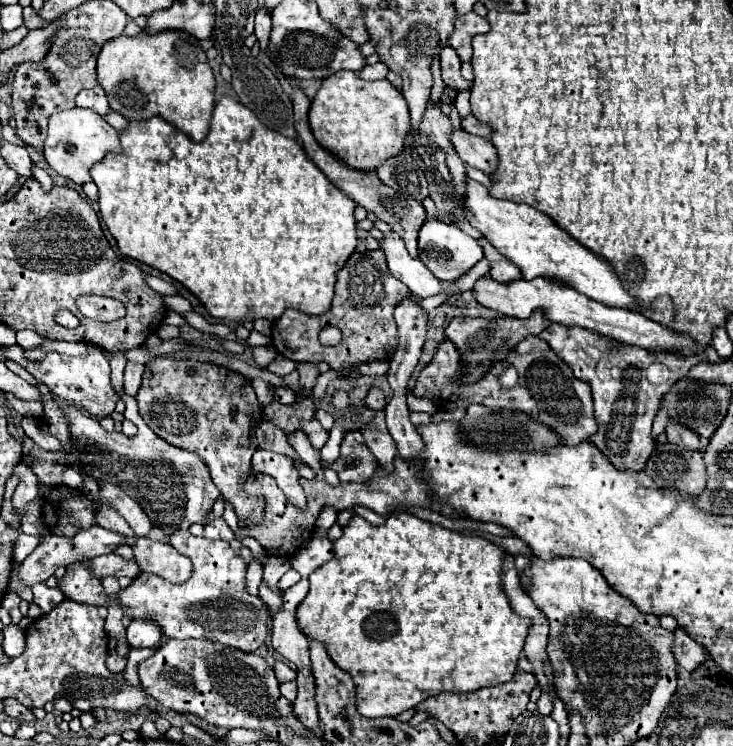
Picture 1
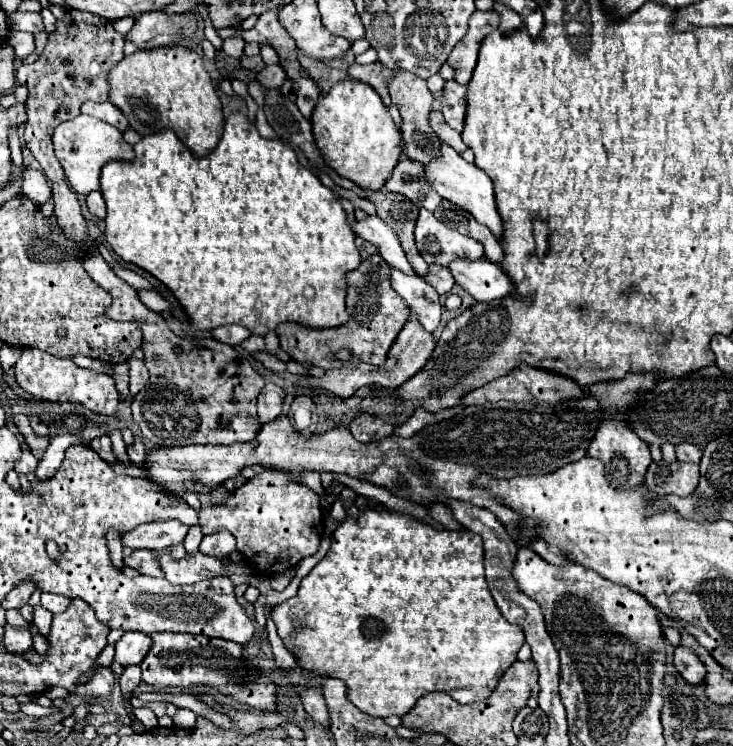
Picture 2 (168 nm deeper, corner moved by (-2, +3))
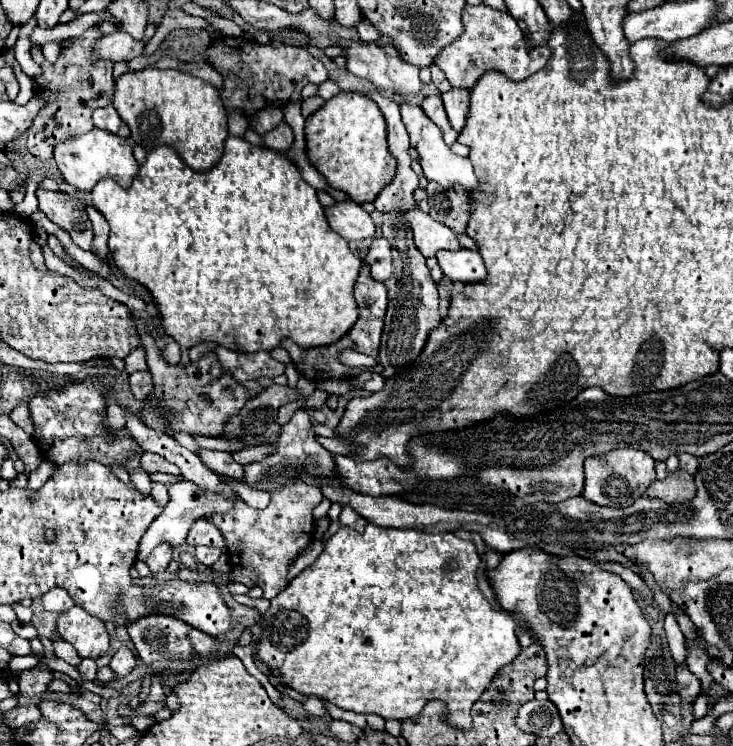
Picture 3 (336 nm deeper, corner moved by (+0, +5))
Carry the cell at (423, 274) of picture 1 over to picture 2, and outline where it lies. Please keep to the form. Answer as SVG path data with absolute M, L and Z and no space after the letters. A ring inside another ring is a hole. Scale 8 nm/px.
M367 216L367 220L355 222L353 230L355 230L357 236L361 236L361 238L369 240L371 244L375 244L379 254L383 256L383 260L391 268L397 268L407 276L417 276L413 266L409 264L403 248L401 248L401 242L399 242L397 234L379 216Z

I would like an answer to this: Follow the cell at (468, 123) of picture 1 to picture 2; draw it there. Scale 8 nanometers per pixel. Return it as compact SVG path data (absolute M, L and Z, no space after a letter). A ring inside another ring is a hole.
M449 80L445 84L443 102L441 102L441 112L447 124L461 132L465 126L465 110L467 110L467 86Z

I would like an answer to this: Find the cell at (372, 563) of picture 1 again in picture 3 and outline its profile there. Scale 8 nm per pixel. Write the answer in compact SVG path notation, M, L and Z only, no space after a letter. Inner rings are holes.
M367 524L365 532L359 534L347 526L341 526L331 540L325 542L325 550L319 554L317 562L313 562L309 568L305 568L299 576L295 576L289 586L271 600L269 610L261 616L259 626L263 628L261 638L257 642L257 658L267 664L271 670L277 670L283 684L311 696L319 696L323 700L329 700L331 704L351 710L351 712L369 712L379 714L381 718L395 718L395 720L407 720L421 712L421 708L429 700L443 700L451 714L459 714L459 728L469 730L471 726L471 704L483 694L489 680L495 676L503 664L509 664L515 660L515 656L521 652L515 628L517 622L493 610L493 606L483 598L483 594L477 588L477 566L481 558L475 550L475 544L469 540L463 540L455 536L453 532L443 534L427 534L423 530L399 530L399 528L375 528L375 524Z

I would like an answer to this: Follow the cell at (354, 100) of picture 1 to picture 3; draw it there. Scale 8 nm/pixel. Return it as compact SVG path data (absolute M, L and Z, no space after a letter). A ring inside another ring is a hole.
M339 92L305 120L309 162L325 176L327 184L345 192L353 202L373 202L395 178L397 160L387 148L387 130L377 104L357 92Z

